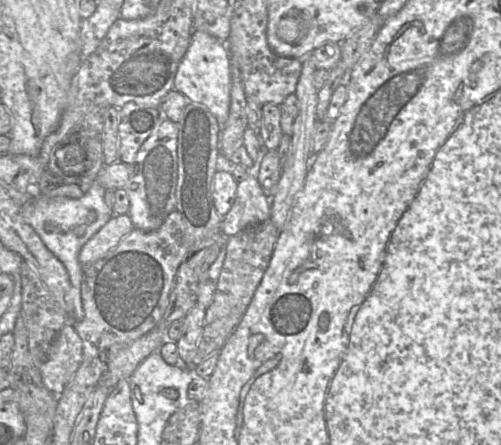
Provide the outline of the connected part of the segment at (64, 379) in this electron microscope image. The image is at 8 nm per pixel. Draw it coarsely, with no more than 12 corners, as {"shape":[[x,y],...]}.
{"shape":[[67,322],[39,368],[59,396],[78,370],[82,340]]}

